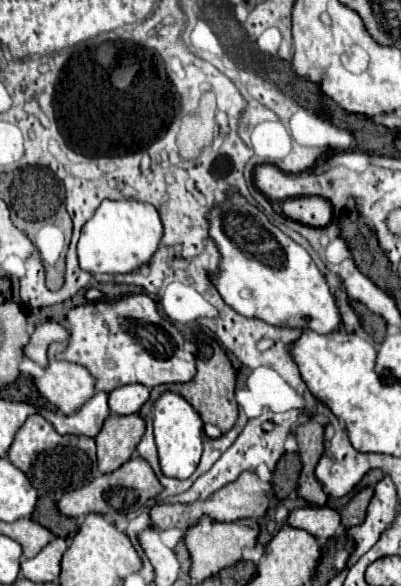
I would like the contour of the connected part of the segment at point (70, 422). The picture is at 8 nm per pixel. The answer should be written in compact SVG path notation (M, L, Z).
M96 393L88 403L84 403L72 415L58 415L44 411L44 417L56 427L58 433L82 433L86 437L96 437L108 417L108 393Z

